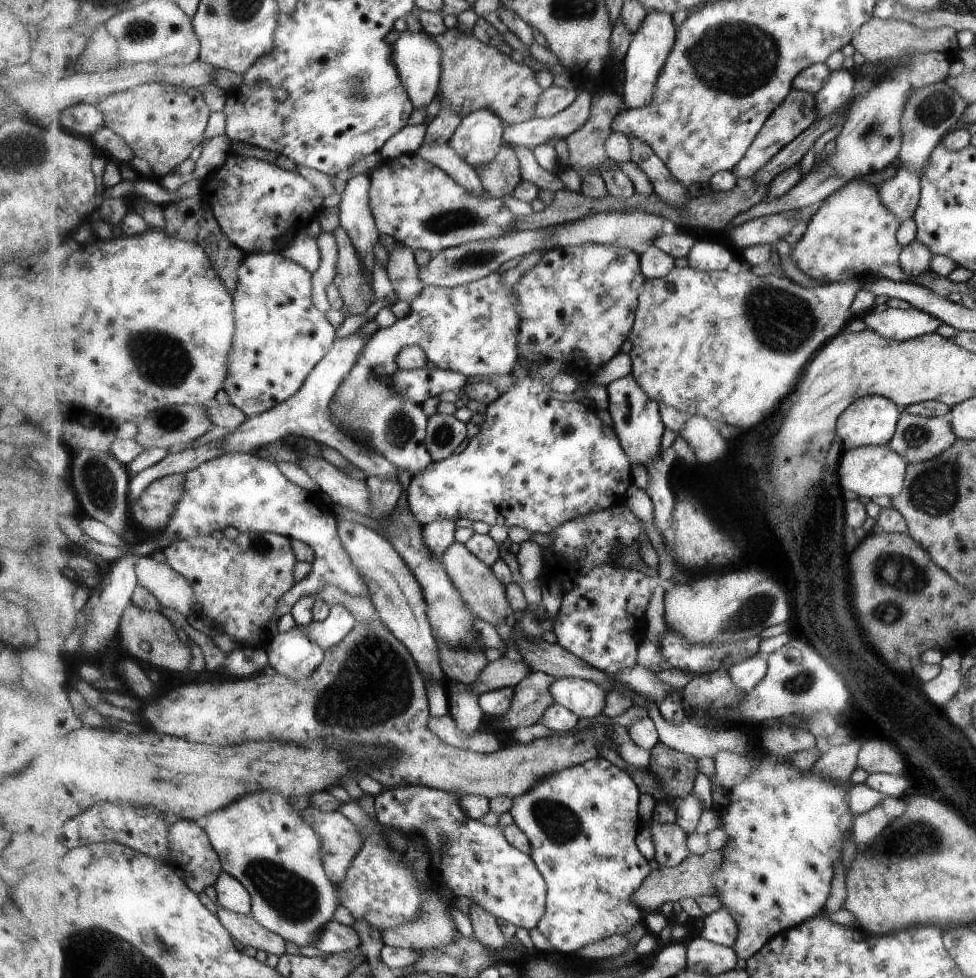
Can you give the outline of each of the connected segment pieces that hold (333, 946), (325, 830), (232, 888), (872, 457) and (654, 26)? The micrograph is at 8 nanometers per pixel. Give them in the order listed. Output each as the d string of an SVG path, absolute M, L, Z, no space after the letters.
M333 919L324 928L324 931L321 931L320 939L317 939L316 943L313 943L312 946L329 955L338 952L347 952L361 946L361 936L351 926L341 924L339 921Z
M313 806L302 810L304 819L318 832L323 842L323 858L326 871L332 883L337 886L346 879L356 856L363 848L364 840L357 825L341 811L321 811Z
M223 870L213 886L220 907L240 915L252 914L251 893L237 877Z
M861 445L848 451L843 451L837 467L836 486L841 490L853 492L857 497L871 498L871 496L896 495L902 487L906 462L887 445Z
M651 11L643 21L643 26L634 34L624 57L627 78L624 80L623 98L629 109L642 109L654 99L659 75L675 46L678 30L675 30L673 16L659 11Z

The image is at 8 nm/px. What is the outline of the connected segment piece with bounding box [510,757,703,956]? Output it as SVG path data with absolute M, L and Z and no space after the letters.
M599 757L583 764L563 769L541 779L528 793L514 800L511 814L515 823L525 831L532 844L533 860L548 882L546 911L537 928L548 941L563 954L576 954L592 942L599 942L614 934L626 935L644 921L643 912L634 901L635 891L651 874L649 859L637 846L637 835L643 826L640 815L640 798L643 793L652 794L659 801L671 801L678 807L678 825L689 835L696 832L703 814L701 800L689 793L686 797L673 798L662 792L658 778L647 768L635 768L627 764L627 770Z

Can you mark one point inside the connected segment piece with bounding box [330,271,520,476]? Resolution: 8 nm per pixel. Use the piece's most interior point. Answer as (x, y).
(472, 328)

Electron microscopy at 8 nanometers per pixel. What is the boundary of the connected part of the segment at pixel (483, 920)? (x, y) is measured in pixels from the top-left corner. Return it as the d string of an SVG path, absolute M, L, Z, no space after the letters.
M474 901L469 912L474 924L474 936L477 937L477 940L489 950L502 952L506 948L508 940L499 926L497 917L485 910L480 903Z

